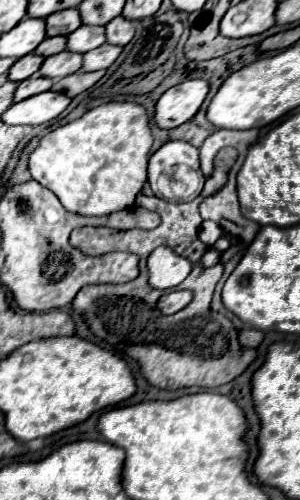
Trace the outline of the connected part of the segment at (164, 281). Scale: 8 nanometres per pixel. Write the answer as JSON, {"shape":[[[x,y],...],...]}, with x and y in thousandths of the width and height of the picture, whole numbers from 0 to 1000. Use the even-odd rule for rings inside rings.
{"shape":[[[533,492],[493,512],[493,564],[507,576],[580,576],[633,548],[633,540],[640,524],[580,508],[560,492]]]}

